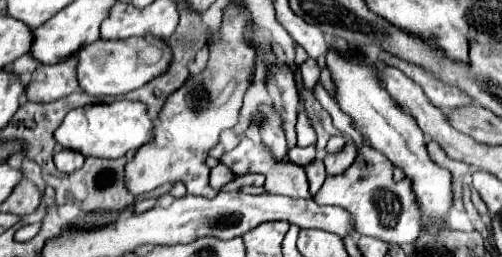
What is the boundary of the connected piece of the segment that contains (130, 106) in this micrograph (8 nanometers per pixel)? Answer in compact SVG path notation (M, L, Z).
M117 100L117 102L103 102L103 104L89 104L83 108L71 110L61 126L55 130L55 142L61 148L73 148L73 150L61 150L55 154L55 168L59 172L75 172L81 168L85 156L99 156L99 158L121 158L131 148L139 148L151 140L153 122L147 116L147 108L141 102L131 100Z

